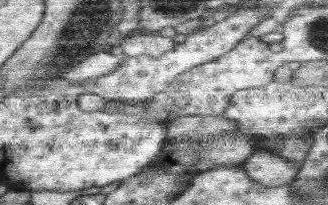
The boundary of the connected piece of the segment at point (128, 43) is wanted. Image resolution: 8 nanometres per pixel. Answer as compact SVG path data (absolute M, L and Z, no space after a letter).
M139 34L139 36L129 36L127 40L121 42L121 56L150 56L157 58L165 52L175 48L175 42L171 38L159 36L159 34Z

